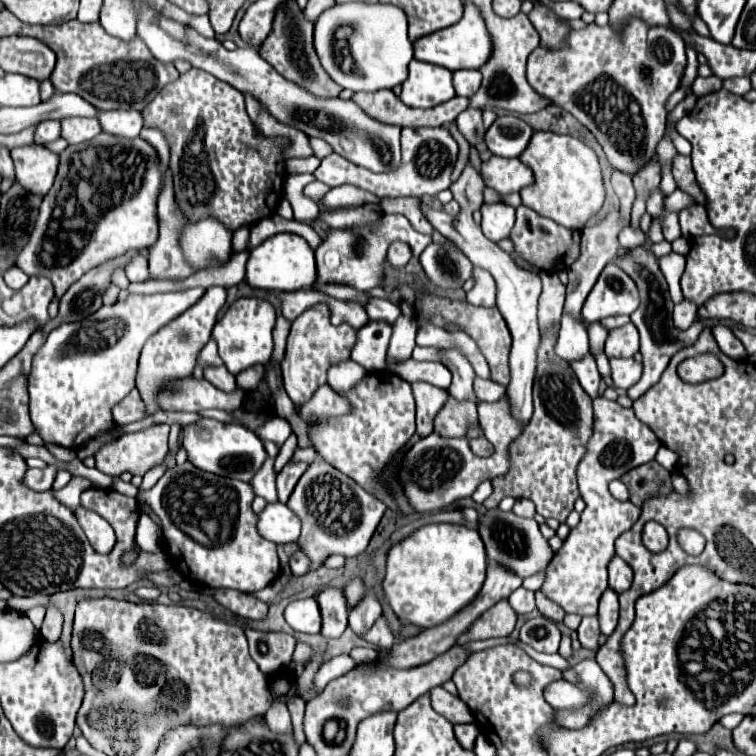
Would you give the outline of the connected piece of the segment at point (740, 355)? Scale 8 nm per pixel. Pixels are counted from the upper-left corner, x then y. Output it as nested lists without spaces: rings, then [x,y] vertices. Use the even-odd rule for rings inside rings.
[[[716,325],[712,329],[718,347],[722,349],[722,353],[726,353],[730,359],[746,359],[746,349],[742,347],[740,339],[724,325]]]

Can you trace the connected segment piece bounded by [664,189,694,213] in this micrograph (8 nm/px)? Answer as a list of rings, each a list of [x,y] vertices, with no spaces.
[[[676,189],[670,197],[666,197],[664,199],[664,209],[666,211],[670,211],[670,213],[674,213],[674,211],[680,211],[682,207],[686,207],[688,203],[692,203],[694,199],[690,197],[690,195],[686,195],[684,191],[680,191],[680,189]]]

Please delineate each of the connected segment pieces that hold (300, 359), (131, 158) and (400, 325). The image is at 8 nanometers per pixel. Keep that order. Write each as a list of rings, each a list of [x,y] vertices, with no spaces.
[[[314,305],[308,311],[304,311],[290,327],[290,335],[286,339],[286,353],[284,359],[280,363],[282,367],[282,377],[284,377],[284,389],[288,393],[288,397],[298,403],[304,405],[314,391],[326,383],[326,371],[332,363],[344,361],[350,357],[350,349],[356,341],[356,329],[352,329],[350,325],[342,323],[338,327],[334,327],[330,323],[330,311],[328,305]]]
[[[100,133],[86,143],[68,145],[60,153],[54,185],[38,209],[34,235],[18,255],[18,267],[28,277],[48,277],[60,299],[92,267],[122,257],[130,249],[150,249],[158,241],[154,209],[160,181],[158,155],[140,137],[124,139]]]
[[[400,303],[400,309],[402,309],[402,315],[400,319],[392,325],[392,339],[390,339],[390,349],[388,349],[388,355],[390,359],[396,359],[396,361],[404,361],[412,355],[412,349],[414,349],[414,337],[416,337],[416,323],[408,317],[412,317],[414,309],[412,305],[408,303]]]

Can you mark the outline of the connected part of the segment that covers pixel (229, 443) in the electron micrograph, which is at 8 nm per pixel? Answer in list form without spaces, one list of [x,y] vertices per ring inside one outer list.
[[[198,419],[196,423],[186,425],[182,447],[186,449],[188,461],[200,471],[240,481],[250,481],[268,457],[264,451],[264,443],[250,429],[238,423],[222,423],[216,419]]]

